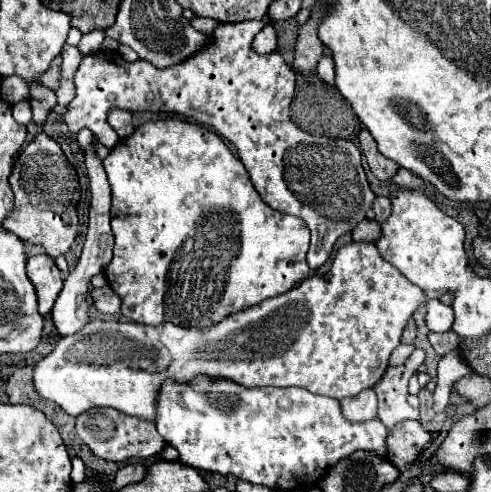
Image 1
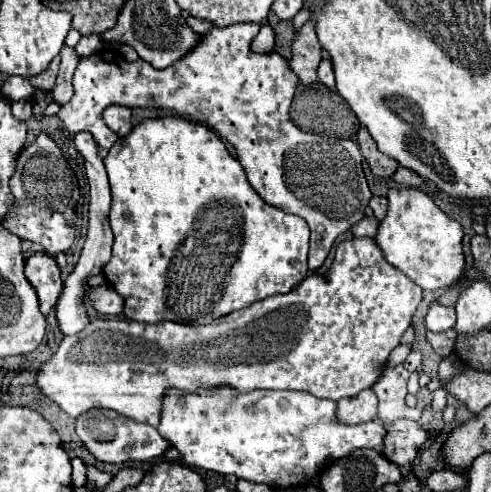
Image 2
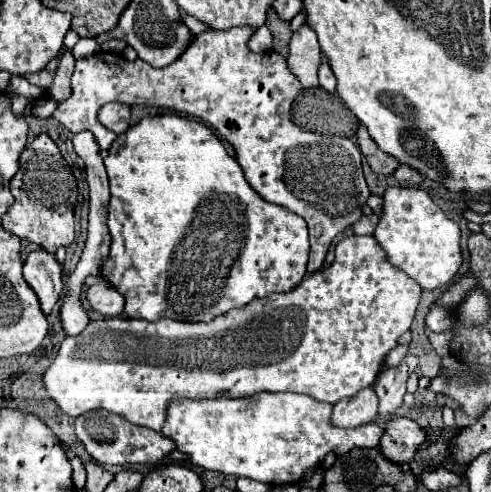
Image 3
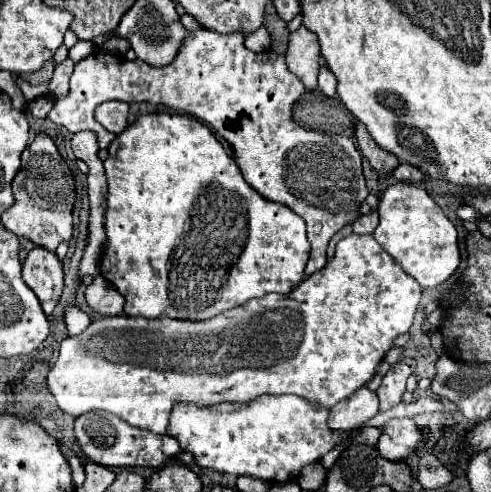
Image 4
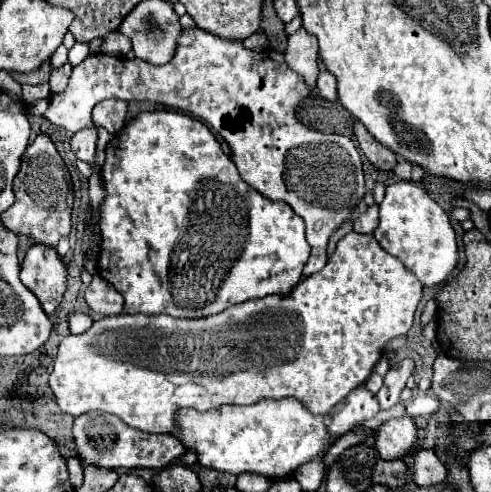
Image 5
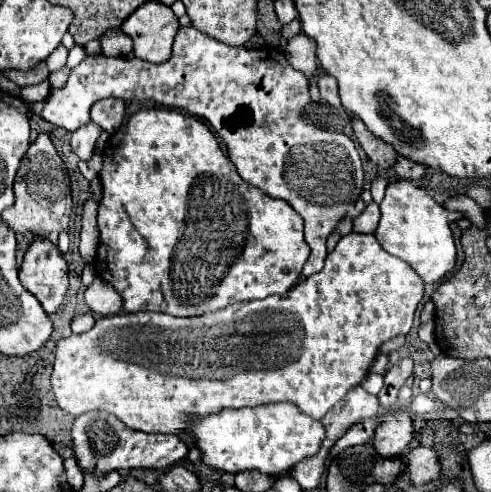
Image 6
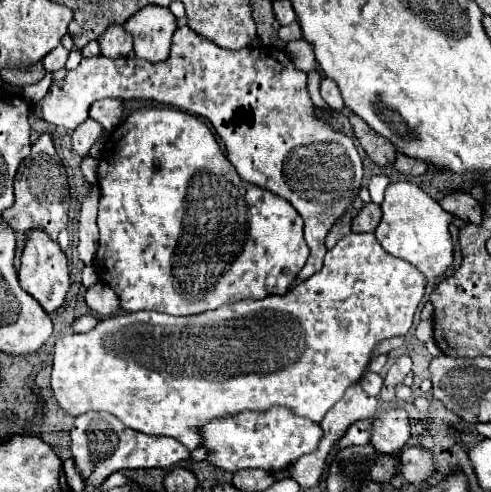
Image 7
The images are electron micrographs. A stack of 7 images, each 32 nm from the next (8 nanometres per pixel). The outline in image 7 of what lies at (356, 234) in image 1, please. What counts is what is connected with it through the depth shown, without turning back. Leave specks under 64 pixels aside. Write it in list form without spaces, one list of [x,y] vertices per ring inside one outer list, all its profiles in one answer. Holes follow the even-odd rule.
[[[374,202],[366,204],[358,212],[358,216],[352,220],[352,232],[374,232],[380,222],[380,216],[382,216],[382,212],[380,212],[378,204],[374,204]]]

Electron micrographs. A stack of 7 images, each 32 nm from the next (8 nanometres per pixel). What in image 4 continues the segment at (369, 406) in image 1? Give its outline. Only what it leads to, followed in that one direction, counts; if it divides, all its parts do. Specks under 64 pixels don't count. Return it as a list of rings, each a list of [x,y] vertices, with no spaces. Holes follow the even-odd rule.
[[[360,388],[356,396],[340,400],[340,404],[330,408],[328,426],[336,430],[354,430],[364,426],[370,418],[378,414],[378,396],[370,388]]]

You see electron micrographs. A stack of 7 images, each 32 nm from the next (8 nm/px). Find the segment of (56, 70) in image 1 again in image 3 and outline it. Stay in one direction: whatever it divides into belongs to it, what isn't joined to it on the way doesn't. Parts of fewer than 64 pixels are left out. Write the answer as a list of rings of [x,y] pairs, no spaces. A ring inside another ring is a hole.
[[[54,58],[52,62],[48,62],[48,68],[44,68],[44,72],[26,76],[28,82],[34,84],[34,86],[40,86],[40,88],[46,88],[48,90],[52,86],[52,80],[54,80],[54,74],[56,74],[56,68],[58,68],[58,62],[60,62],[60,58]]]

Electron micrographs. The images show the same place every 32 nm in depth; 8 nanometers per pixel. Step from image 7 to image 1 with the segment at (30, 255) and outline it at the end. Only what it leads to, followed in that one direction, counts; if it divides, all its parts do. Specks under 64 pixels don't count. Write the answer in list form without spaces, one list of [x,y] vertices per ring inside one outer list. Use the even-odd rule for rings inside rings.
[[[46,254],[32,256],[28,260],[26,272],[38,294],[38,312],[42,316],[46,316],[52,310],[54,300],[58,298],[58,294],[62,290],[62,274],[60,274],[58,266],[54,264],[54,260]]]

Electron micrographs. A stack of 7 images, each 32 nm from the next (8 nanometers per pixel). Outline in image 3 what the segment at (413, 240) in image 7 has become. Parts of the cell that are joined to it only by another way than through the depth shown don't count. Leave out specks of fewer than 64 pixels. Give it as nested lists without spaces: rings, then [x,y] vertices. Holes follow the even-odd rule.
[[[390,186],[384,194],[384,212],[374,232],[388,260],[416,280],[422,290],[436,290],[454,280],[462,266],[460,226],[450,220],[432,198],[414,186]]]

